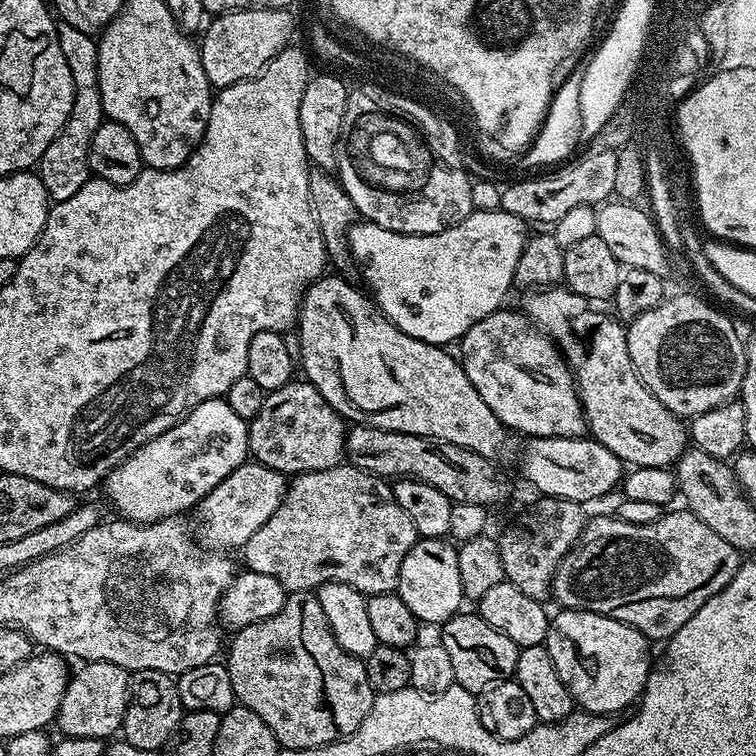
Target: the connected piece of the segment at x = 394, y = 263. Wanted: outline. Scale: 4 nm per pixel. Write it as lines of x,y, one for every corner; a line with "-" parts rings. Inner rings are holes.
474,210
461,224
425,236
406,236
377,224
357,222
347,231
348,250
354,264
360,267
363,287
370,293
375,307
398,331
427,344
452,346
468,333
470,326
501,311
500,303
507,298
508,287
513,287
514,270
530,235
529,229
524,228
527,228
525,221
503,210

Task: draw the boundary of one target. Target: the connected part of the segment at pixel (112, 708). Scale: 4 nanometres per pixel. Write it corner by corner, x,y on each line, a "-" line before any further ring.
89,660
80,669
71,673
66,694
62,694
62,706
58,706
55,727
61,728
64,736
98,738
107,741
121,731
128,701
129,671
114,662

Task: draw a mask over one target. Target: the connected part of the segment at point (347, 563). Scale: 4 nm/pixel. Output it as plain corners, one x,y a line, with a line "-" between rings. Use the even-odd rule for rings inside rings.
351,462
317,472
302,472
291,477
282,502
257,532
244,543
242,555
247,571
278,578
285,593
312,592
326,582
342,582
368,596
396,592
402,570
402,558
416,545
418,533
410,514
398,506
392,484

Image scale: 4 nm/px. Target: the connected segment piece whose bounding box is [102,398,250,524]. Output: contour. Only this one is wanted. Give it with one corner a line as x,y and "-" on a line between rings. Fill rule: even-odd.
227,399
207,400
190,410
158,438
127,456
102,481
102,489
119,515
134,524
152,524
167,516
188,514
240,464
249,459
249,421
230,410

